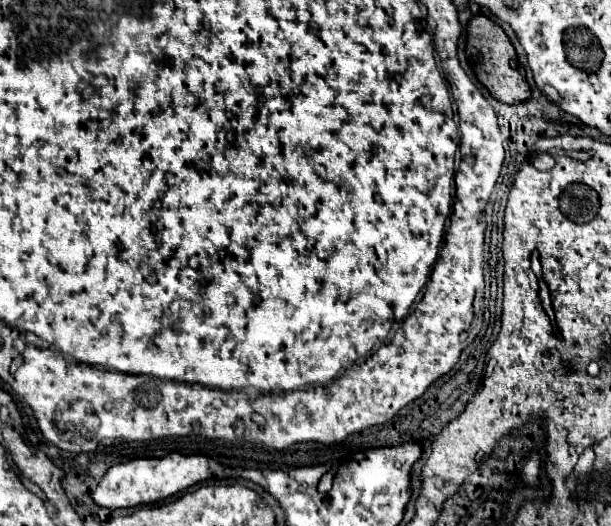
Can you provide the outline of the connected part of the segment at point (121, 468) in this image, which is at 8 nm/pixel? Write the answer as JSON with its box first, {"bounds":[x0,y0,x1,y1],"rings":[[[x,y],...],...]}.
{"bounds":[92,453,210,507],"rings":[[[170,453],[166,457],[152,459],[132,459],[128,463],[118,463],[106,471],[98,487],[92,491],[92,499],[100,507],[136,507],[142,503],[156,503],[160,499],[172,497],[174,493],[188,489],[200,481],[210,479],[210,461],[204,455],[180,455]]]}

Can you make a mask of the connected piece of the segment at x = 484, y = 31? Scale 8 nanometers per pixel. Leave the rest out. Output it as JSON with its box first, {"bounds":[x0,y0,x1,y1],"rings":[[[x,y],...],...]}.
{"bounds":[466,15,530,105],"rings":[[[484,15],[474,17],[468,23],[468,41],[466,41],[466,53],[474,61],[474,75],[476,79],[490,91],[490,95],[502,103],[514,105],[516,101],[526,101],[530,97],[530,85],[526,83],[522,69],[518,65],[516,49],[510,45],[508,35],[500,25],[490,21]]]}

